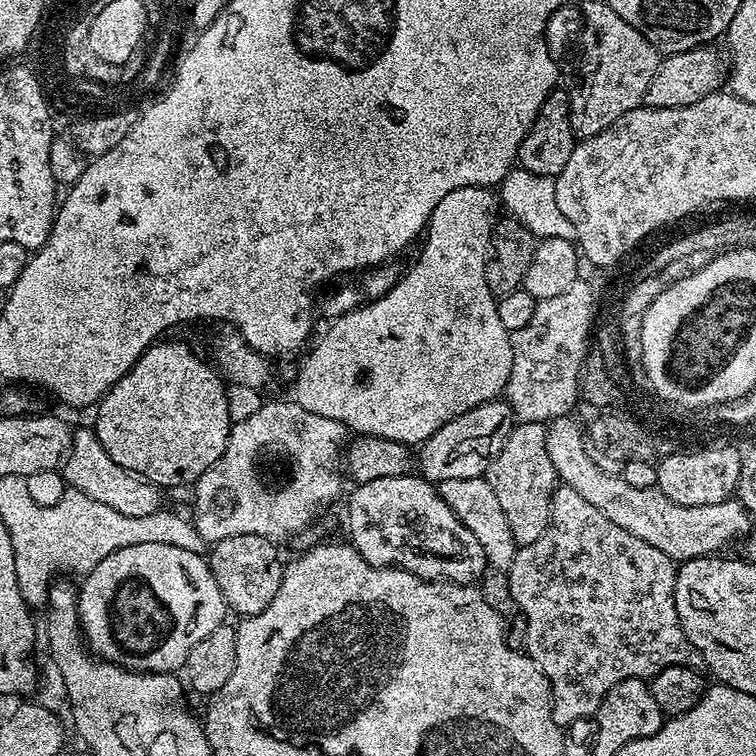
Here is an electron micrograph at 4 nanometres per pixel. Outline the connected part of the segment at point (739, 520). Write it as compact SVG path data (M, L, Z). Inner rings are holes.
M564 415L547 425L550 462L554 462L557 477L578 490L578 494L582 494L582 498L586 498L590 506L602 510L602 514L606 514L606 518L610 518L614 526L630 530L634 538L650 542L650 546L662 550L662 554L666 554L674 562L711 556L724 550L731 540L739 541L748 535L750 513L739 499L714 502L714 506L678 506L678 502L670 502L670 498L666 498L666 494L662 494L657 487L630 486L623 475L606 474L585 451L585 433L580 433L579 426L572 419L571 415Z

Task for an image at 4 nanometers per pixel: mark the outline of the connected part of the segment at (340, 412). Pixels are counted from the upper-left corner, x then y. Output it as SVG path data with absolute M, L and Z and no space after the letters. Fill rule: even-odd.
M466 186L450 190L450 194L446 194L446 198L438 202L438 206L434 206L432 219L428 221L426 229L426 239L423 241L424 249L421 250L420 257L413 262L412 269L405 276L403 273L397 279L396 285L382 298L361 303L360 307L346 313L345 316L335 317L329 323L332 325L329 326L328 333L313 346L312 353L305 358L304 365L296 376L296 393L294 393L296 403L314 414L322 414L322 418L334 418L334 422L342 422L353 433L362 436L381 436L409 446L419 446L443 424L458 418L458 414L466 414L466 410L474 410L474 406L482 402L497 399L505 391L507 380L510 378L514 350L511 348L510 334L498 318L497 297L492 295L484 273L484 260L488 256L492 227L498 219L496 208L498 209L498 196L492 188Z

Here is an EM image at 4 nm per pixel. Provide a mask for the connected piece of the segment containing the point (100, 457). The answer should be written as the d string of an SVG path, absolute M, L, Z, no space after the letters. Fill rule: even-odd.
M77 427L72 433L72 449L64 457L62 465L62 479L71 491L86 494L86 498L94 498L94 502L103 502L118 510L118 514L130 514L130 518L143 518L146 514L154 514L161 511L160 496L162 490L157 484L151 484L149 480L143 480L140 476L133 476L98 442L95 431L91 427Z

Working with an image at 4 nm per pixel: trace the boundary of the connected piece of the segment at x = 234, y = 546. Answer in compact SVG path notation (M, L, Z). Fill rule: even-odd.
M234 534L234 538L222 538L211 545L212 556L207 557L208 567L222 590L225 605L238 616L253 616L261 613L273 601L281 586L285 561L280 560L280 552L275 543L258 534Z

